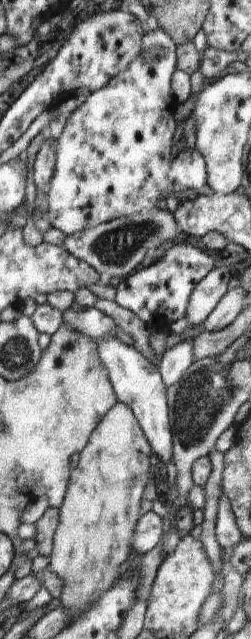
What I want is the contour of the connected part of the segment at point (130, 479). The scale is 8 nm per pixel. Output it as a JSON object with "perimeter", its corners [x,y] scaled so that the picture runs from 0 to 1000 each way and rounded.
{"perimeter":[[[466,629],[398,657],[347,698],[319,707],[307,729],[291,739],[279,739],[263,775],[231,795],[235,817],[211,837],[191,889],[251,906],[255,915],[231,936],[243,939],[243,948],[275,953],[295,969],[343,959],[343,955],[442,920],[450,908],[466,905],[482,879],[514,873],[514,851],[530,854],[538,826],[558,811],[554,795],[562,795],[570,764],[594,751],[602,703],[610,701],[562,664],[538,654],[526,638],[498,631]]]}

